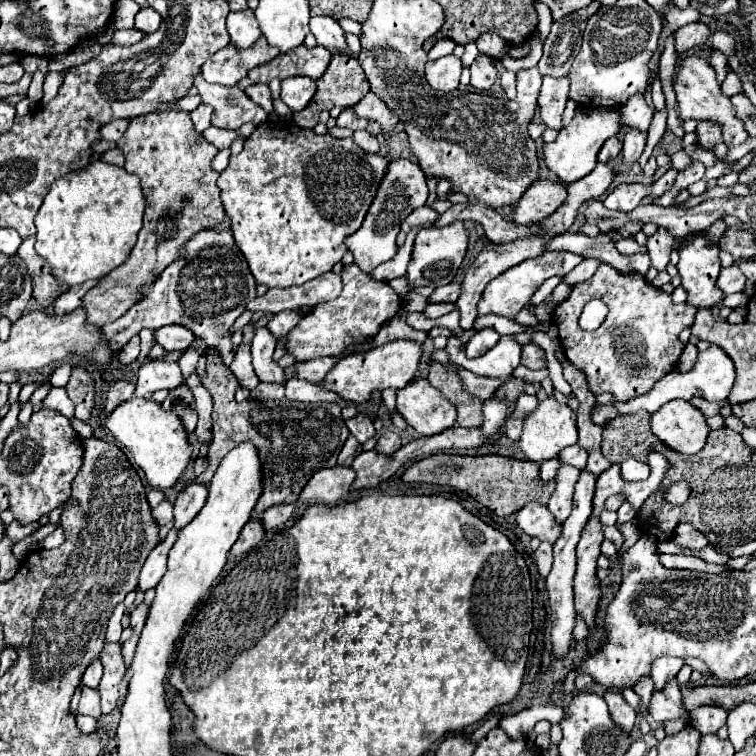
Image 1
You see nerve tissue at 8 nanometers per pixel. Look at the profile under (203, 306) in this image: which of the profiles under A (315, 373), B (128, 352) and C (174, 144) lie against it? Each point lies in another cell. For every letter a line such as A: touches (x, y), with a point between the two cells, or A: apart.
A: apart
B: touches (127, 341)
C: touches (158, 276)

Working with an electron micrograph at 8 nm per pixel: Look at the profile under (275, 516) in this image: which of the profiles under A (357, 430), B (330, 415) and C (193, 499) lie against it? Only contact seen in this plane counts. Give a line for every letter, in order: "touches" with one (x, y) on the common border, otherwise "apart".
A: apart
B: touches (273, 506)
C: apart

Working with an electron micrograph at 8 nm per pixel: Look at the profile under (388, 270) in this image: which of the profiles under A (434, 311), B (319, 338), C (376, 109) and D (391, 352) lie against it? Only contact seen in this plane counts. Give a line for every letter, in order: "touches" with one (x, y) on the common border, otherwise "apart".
A: apart
B: touches (377, 279)
C: apart
D: apart

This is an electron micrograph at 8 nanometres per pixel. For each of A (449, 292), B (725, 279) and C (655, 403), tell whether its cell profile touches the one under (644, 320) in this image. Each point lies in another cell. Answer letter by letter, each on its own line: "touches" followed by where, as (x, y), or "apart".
A: apart
B: apart
C: touches (646, 392)

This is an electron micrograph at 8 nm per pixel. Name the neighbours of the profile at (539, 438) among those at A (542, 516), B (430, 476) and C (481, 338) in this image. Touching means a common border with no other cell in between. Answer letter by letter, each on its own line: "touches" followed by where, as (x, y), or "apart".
A: apart
B: touches (533, 461)
C: apart

